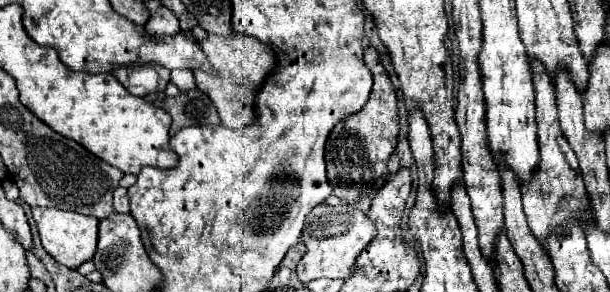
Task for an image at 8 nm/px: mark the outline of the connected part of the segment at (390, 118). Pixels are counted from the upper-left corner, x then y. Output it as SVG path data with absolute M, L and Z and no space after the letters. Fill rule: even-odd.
M375 48L365 50L365 62L373 70L373 90L367 104L357 112L347 116L333 128L329 142L333 142L331 152L327 152L327 176L333 186L339 184L365 184L365 186L383 186L389 170L387 162L397 146L399 134L399 108L397 108L397 94L395 88L379 62L379 54ZM335 150L335 152L333 152Z

